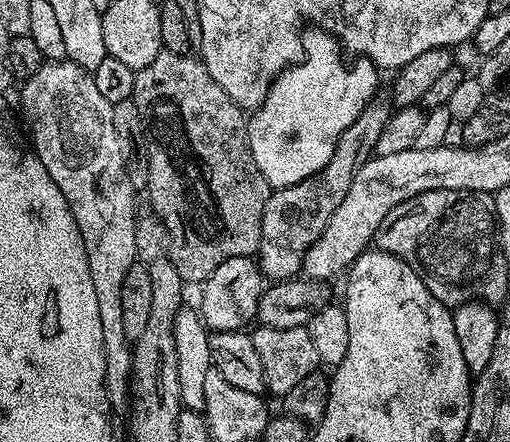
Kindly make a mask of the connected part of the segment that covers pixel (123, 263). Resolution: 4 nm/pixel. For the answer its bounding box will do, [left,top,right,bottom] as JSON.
[20,61,138,408]

